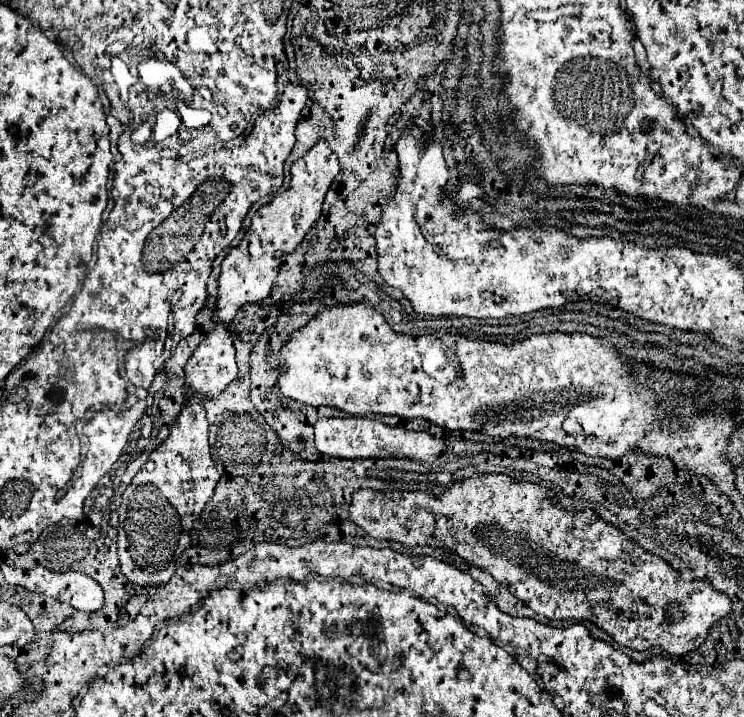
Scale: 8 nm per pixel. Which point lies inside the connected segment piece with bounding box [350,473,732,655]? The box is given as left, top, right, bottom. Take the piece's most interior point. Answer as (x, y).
(564, 565)

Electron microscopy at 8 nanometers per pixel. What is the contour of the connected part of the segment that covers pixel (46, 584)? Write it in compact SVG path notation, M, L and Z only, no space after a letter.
M6 563L2 565L2 573L4 573L4 579L8 585L18 585L18 587L24 587L32 593L38 593L38 595L46 595L46 597L52 597L56 601L62 601L62 603L68 603L72 605L74 609L80 609L80 611L98 611L102 609L104 605L104 593L102 593L102 587L88 575L84 573L54 573L54 571L48 571L44 567L32 567L28 571L22 571L22 569L14 569L14 567L8 567Z

